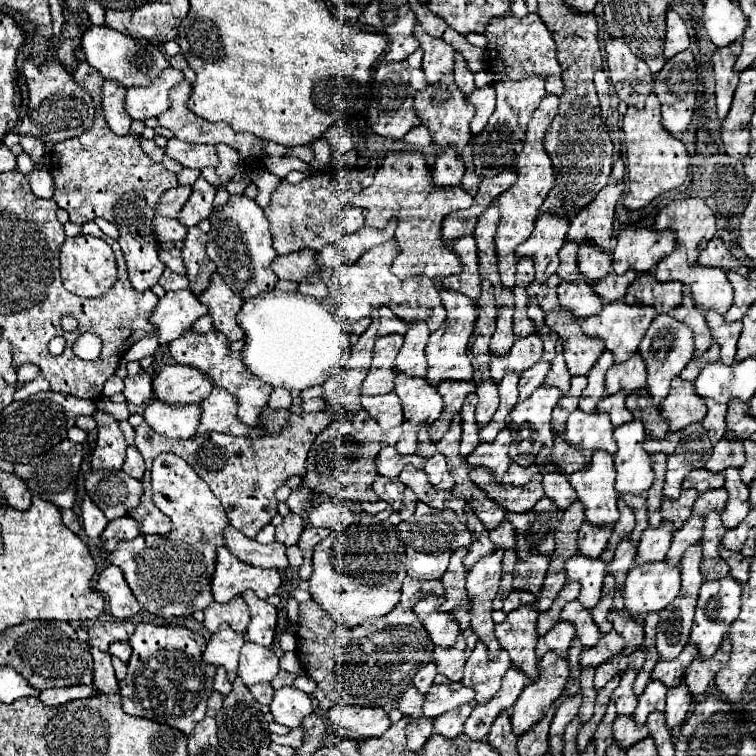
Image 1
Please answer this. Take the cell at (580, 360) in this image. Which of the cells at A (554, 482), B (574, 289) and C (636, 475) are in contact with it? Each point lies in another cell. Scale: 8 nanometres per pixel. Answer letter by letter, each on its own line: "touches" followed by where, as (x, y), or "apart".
A: apart
B: touches (570, 314)
C: apart

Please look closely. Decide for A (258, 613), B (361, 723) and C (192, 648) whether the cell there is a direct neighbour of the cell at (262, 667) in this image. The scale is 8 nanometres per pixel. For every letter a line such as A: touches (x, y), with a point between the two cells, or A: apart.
A: touches (258, 644)
B: apart
C: apart

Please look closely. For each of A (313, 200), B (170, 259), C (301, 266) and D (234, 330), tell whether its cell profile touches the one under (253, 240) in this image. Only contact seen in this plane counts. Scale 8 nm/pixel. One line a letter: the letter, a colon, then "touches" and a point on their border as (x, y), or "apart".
A: touches (270, 232)
B: apart
C: touches (272, 269)
D: touches (229, 286)

